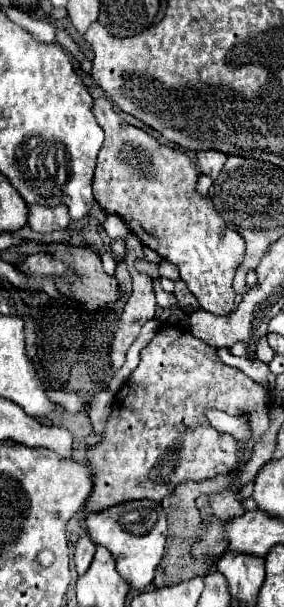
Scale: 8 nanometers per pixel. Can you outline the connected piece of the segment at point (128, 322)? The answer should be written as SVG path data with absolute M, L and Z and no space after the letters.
M131 268L131 278L133 278L133 294L117 322L115 338L111 346L113 368L121 368L125 364L127 348L137 338L141 326L155 316L155 308L157 308L151 278L145 272L139 272L137 268Z

